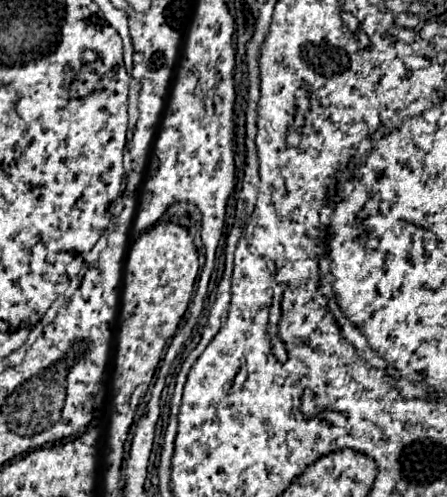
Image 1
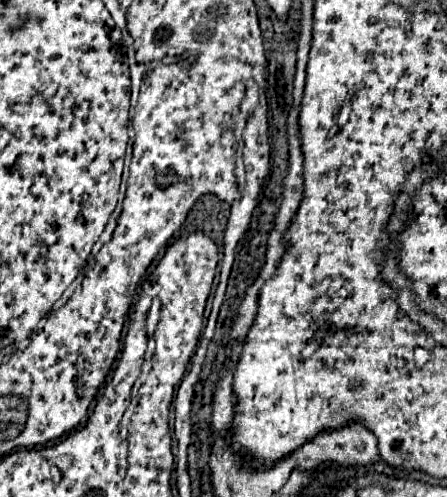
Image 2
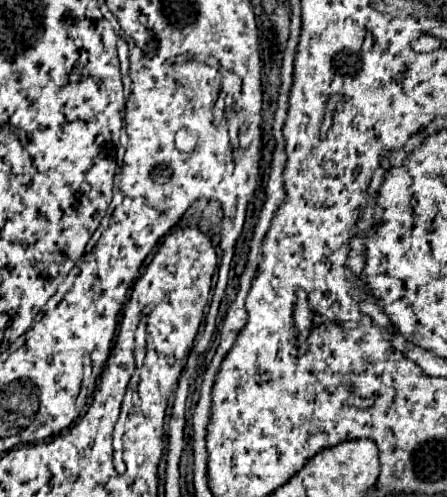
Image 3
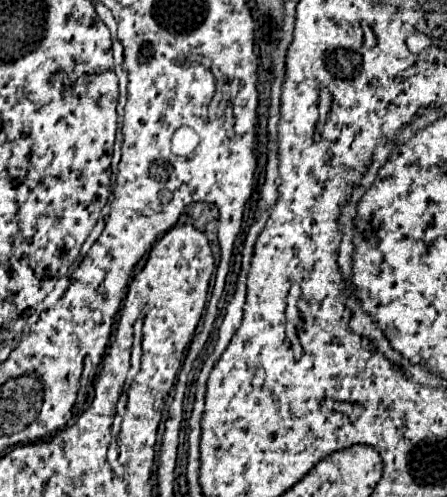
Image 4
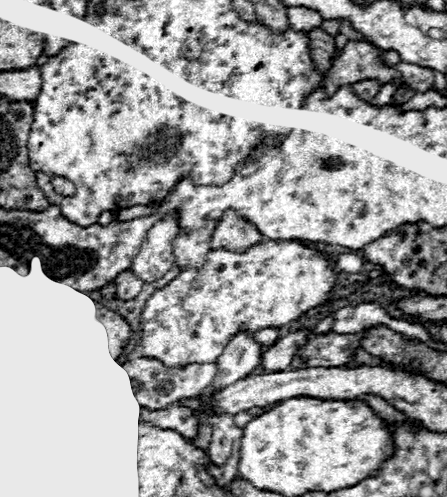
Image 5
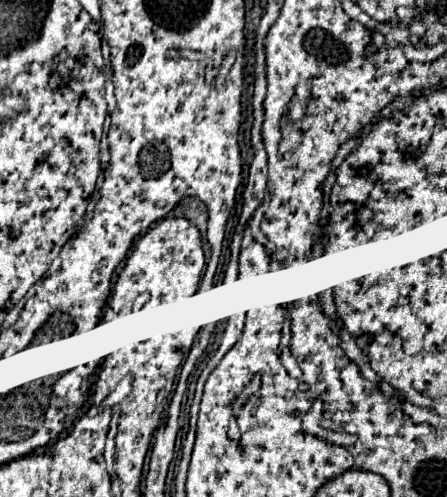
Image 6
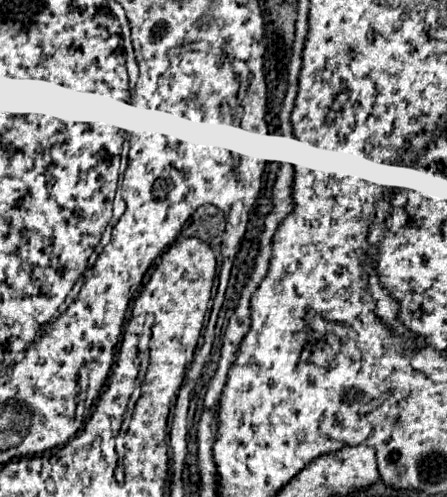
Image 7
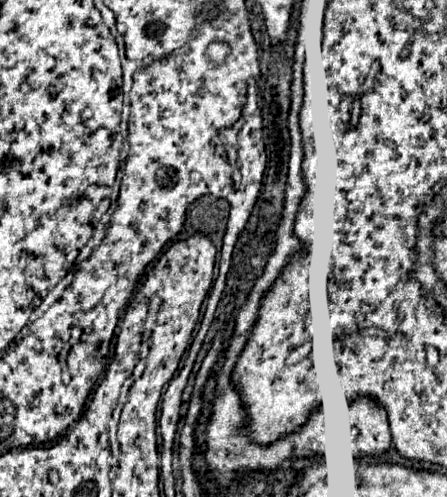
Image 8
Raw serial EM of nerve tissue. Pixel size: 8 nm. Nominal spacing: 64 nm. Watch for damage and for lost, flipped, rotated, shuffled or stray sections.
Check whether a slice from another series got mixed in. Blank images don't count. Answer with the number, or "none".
5

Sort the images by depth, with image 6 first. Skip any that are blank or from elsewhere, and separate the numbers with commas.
6, 1, 4, 3, 7, 2, 8

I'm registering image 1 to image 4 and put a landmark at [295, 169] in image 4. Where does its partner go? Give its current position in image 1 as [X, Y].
[279, 167]

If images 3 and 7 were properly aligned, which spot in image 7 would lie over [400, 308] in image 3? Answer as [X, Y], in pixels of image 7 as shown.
[399, 315]

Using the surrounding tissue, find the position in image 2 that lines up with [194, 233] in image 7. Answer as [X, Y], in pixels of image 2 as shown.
[195, 224]

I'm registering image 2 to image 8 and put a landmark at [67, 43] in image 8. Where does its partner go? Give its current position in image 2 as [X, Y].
[82, 44]

